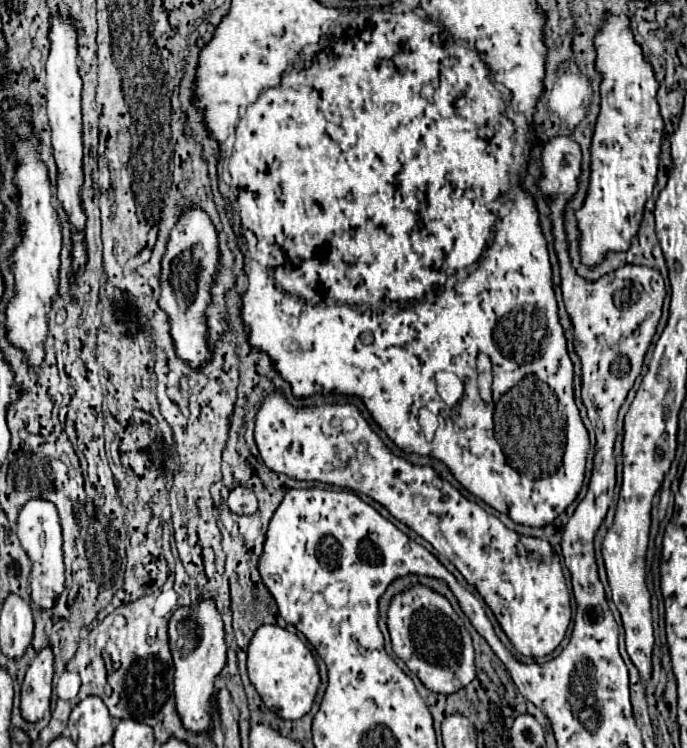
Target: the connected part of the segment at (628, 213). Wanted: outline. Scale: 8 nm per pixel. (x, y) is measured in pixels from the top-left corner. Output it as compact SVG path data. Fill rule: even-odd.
M606 16L604 28L594 38L594 48L598 54L596 68L602 74L602 86L600 86L602 102L600 102L600 114L598 114L598 122L592 138L592 174L590 174L588 196L582 210L576 212L578 228L582 232L580 254L584 264L590 264L590 266L604 260L608 250L628 250L632 238L638 234L644 204L652 196L652 190L656 184L656 172L660 162L658 160L660 140L663 139L664 129L664 122L656 102L658 82L640 46L634 42L630 20L626 16Z

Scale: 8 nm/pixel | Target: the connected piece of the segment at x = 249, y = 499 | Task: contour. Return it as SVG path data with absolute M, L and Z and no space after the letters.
M244 486L232 488L226 504L228 504L230 512L234 512L234 514L254 514L258 510L258 500L256 500L254 492Z

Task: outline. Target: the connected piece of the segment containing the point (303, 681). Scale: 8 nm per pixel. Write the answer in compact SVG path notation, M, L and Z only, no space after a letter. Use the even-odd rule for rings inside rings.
M274 624L260 626L248 646L248 674L262 702L280 718L298 720L310 712L320 684L320 674L312 652L296 634Z

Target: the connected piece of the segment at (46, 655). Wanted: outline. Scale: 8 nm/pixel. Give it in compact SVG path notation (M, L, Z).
M42 648L30 668L26 670L26 678L22 684L22 716L28 722L36 722L50 708L50 692L52 692L52 674L54 674L54 654L52 648Z

